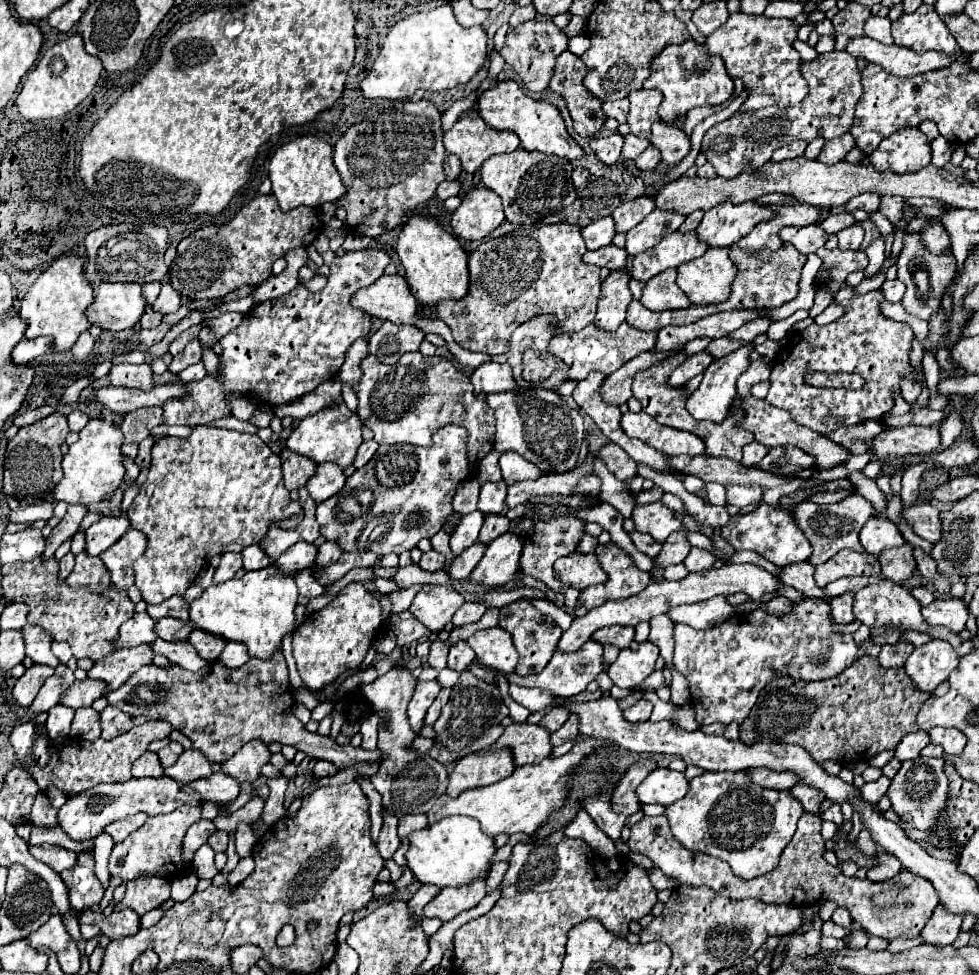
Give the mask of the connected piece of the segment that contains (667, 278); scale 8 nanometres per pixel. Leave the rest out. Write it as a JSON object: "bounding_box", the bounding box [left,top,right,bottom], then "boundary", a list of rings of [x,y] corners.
{"bounding_box":[641,269,691,311],"boundary":[[[667,269],[667,271],[655,275],[653,279],[649,279],[647,287],[643,289],[641,303],[651,311],[689,307],[691,301],[677,287],[675,279],[677,279],[677,269]]]}

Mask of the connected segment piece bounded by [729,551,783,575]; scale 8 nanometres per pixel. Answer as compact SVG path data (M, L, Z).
M736 551L731 557L729 557L730 563L750 563L762 567L773 573L773 575L777 575L780 571L783 571L783 567L778 567L773 563L767 561L759 554L752 551Z

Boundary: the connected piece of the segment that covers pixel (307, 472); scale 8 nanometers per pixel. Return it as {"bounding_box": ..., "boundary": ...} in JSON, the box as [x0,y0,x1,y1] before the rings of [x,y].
{"bounding_box":[279,449,317,491],"boundary":[[[285,449],[279,457],[281,457],[281,465],[283,465],[283,483],[285,483],[287,491],[305,487],[307,481],[317,471],[315,461],[311,461],[309,457],[299,457],[297,453],[291,453],[289,449]]]}

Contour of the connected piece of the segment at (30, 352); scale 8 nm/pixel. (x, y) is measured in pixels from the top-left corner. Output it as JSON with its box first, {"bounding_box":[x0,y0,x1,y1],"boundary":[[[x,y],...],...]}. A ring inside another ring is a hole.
{"bounding_box":[11,337,51,365],"boundary":[[[37,337],[37,339],[21,339],[13,353],[11,359],[15,365],[27,365],[31,361],[35,361],[37,357],[41,357],[43,353],[47,353],[51,347],[51,337]]]}

